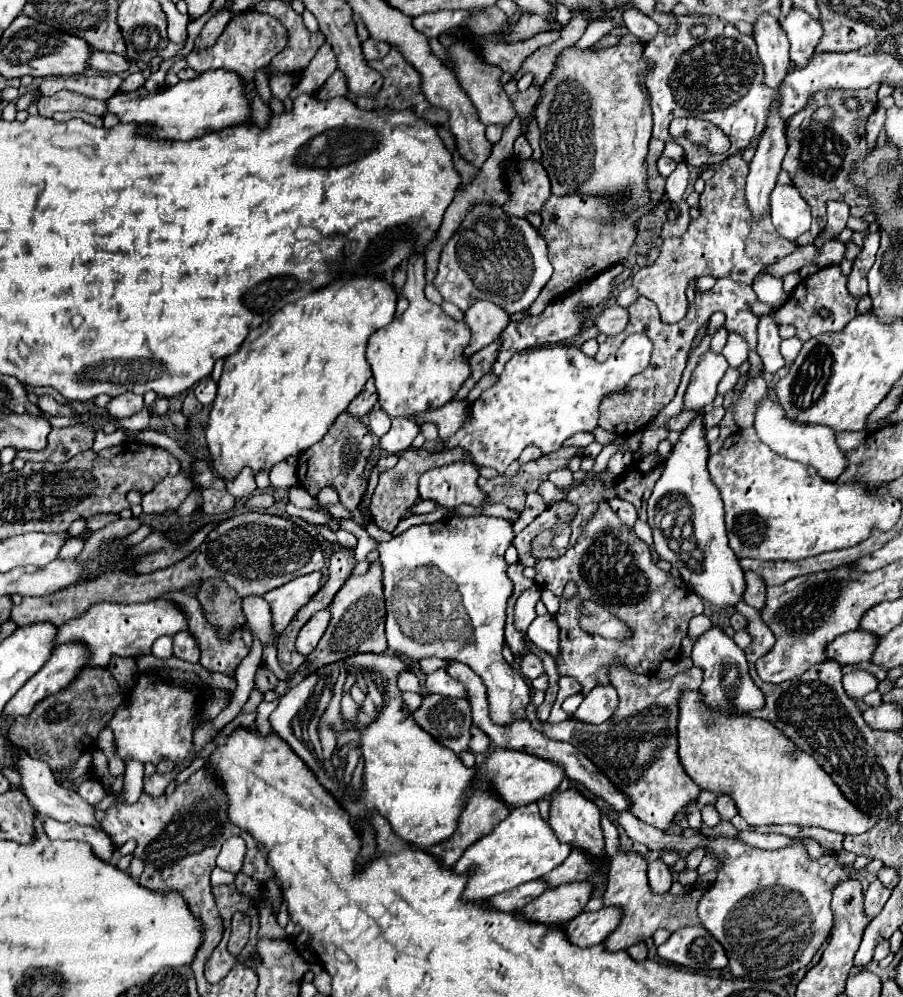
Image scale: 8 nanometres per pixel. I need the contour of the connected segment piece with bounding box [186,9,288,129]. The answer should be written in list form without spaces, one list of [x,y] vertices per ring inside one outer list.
[[[240,11],[240,13],[234,13],[228,21],[228,25],[224,27],[222,35],[218,37],[218,41],[208,47],[208,49],[192,49],[192,53],[186,57],[188,61],[188,67],[196,69],[198,73],[206,71],[206,69],[218,69],[218,67],[224,67],[224,69],[232,69],[232,71],[238,71],[244,81],[248,83],[248,89],[250,89],[250,99],[252,99],[252,121],[254,125],[258,125],[260,129],[262,127],[268,127],[268,121],[272,117],[272,111],[270,107],[266,107],[262,103],[262,99],[258,97],[258,93],[254,91],[254,71],[260,69],[260,67],[266,67],[282,49],[284,45],[288,43],[288,31],[286,27],[280,23],[280,19],[272,17],[272,15],[266,15],[266,13],[258,13],[258,11]]]

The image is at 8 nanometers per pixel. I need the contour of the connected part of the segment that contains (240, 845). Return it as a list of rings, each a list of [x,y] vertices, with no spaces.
[[[230,837],[230,839],[222,845],[222,851],[220,851],[218,859],[216,859],[216,865],[218,865],[220,869],[238,873],[240,867],[242,867],[244,853],[246,853],[244,839],[242,839],[242,837]]]

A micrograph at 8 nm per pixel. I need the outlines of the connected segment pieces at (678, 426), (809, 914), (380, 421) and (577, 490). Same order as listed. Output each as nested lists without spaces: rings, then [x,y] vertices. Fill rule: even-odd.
[[[682,411],[680,415],[676,415],[674,419],[670,419],[668,423],[666,423],[666,427],[670,429],[670,431],[684,431],[684,427],[688,427],[696,417],[700,417],[698,415],[698,411]]]
[[[630,811],[620,813],[618,823],[624,827],[626,835],[632,841],[644,843],[654,853],[662,851],[690,853],[694,847],[704,845],[708,853],[716,853],[724,861],[714,885],[698,903],[698,915],[702,919],[702,927],[706,927],[722,943],[728,957],[728,967],[734,977],[780,979],[784,975],[790,975],[800,967],[806,967],[820,949],[820,945],[830,935],[832,929],[830,889],[836,883],[848,879],[844,867],[840,867],[832,855],[810,859],[802,845],[790,845],[784,849],[756,849],[732,837],[706,837],[706,835],[682,837],[656,829],[636,819]],[[790,897],[798,897],[800,903],[806,901],[804,917],[798,915],[792,921],[780,919],[768,907],[772,903],[772,907],[782,909],[782,905],[788,905]],[[778,955],[786,955],[780,957],[786,961],[782,969],[778,969],[780,961],[776,963]]]
[[[380,409],[380,411],[372,411],[368,415],[368,423],[370,423],[370,431],[380,439],[384,433],[388,433],[388,427],[390,427],[390,419],[388,415]]]
[[[596,477],[594,479],[586,479],[582,483],[578,483],[576,487],[572,487],[570,491],[566,491],[564,501],[572,503],[578,507],[570,527],[572,527],[572,537],[570,537],[570,545],[576,543],[576,539],[582,535],[582,529],[586,527],[586,523],[592,519],[592,515],[596,513],[598,505],[604,499],[604,483],[600,483]]]

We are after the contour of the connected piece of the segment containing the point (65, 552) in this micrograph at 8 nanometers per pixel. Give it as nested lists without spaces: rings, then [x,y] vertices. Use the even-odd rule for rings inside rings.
[[[86,529],[82,535],[70,537],[68,543],[66,543],[66,547],[60,551],[60,557],[64,557],[64,559],[74,559],[76,555],[80,555],[80,551],[84,549],[84,543],[86,543],[86,539],[88,539],[90,535],[92,535],[92,531]]]

